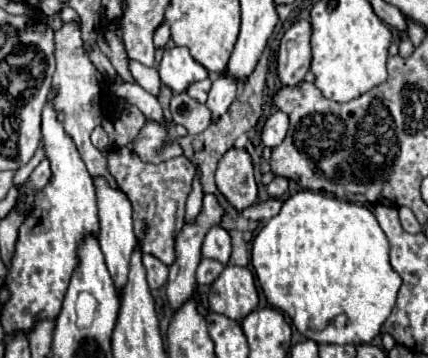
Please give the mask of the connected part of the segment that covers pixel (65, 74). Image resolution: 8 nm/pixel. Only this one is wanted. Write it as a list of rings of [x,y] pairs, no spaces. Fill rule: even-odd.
[[[65,24],[61,30],[55,32],[55,58],[57,58],[57,70],[53,76],[53,90],[55,90],[53,106],[57,110],[65,111],[68,124],[66,133],[74,141],[89,174],[93,178],[105,178],[107,184],[117,190],[117,182],[107,170],[105,154],[101,150],[97,150],[89,140],[89,134],[93,132],[93,128],[97,124],[101,124],[101,116],[103,116],[103,112],[99,108],[91,106],[91,100],[97,98],[103,90],[103,76],[97,72],[97,68],[91,64],[89,56],[83,52],[83,40],[81,40],[81,32],[79,32],[77,24]]]

